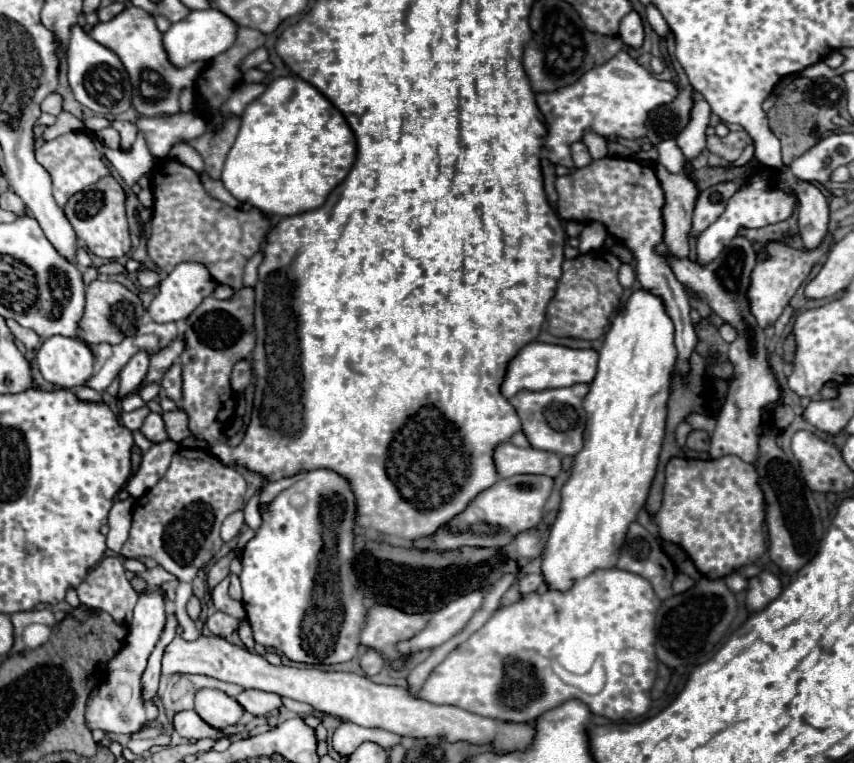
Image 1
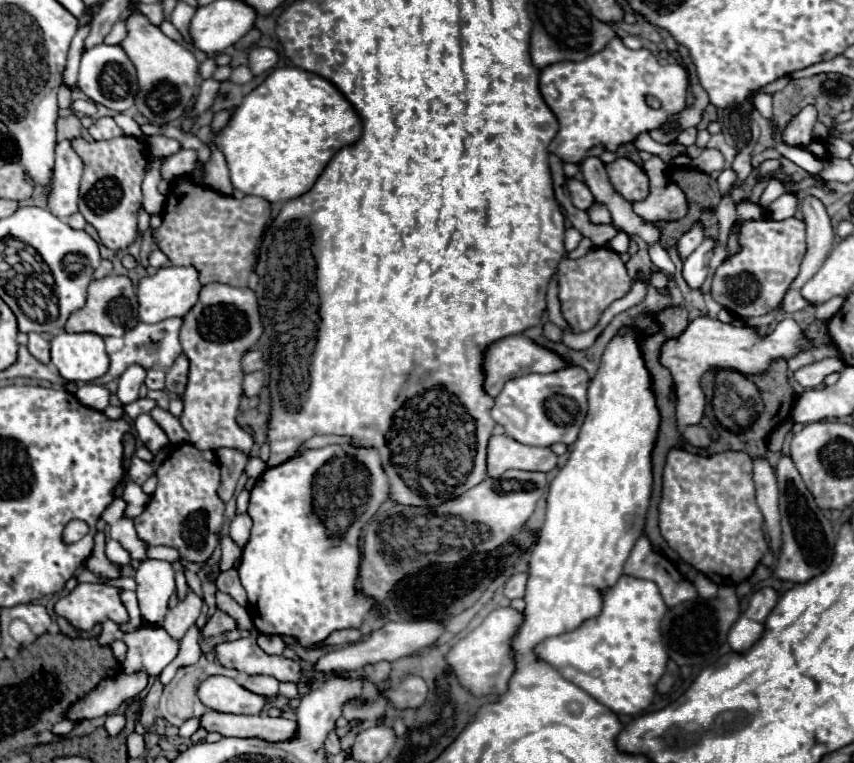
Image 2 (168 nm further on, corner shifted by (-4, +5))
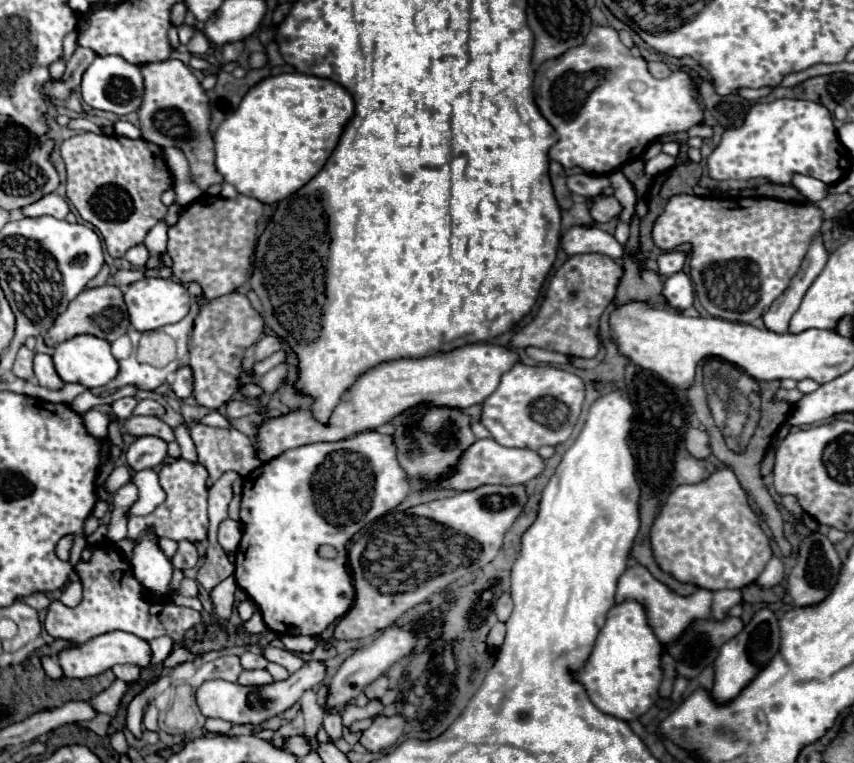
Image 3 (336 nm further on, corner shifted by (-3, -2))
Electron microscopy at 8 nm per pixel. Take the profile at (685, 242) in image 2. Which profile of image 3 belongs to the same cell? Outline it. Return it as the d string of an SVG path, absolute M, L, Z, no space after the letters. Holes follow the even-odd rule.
M672 250L672 252L664 252L660 258L658 258L658 268L660 268L660 274L666 274L666 276L672 276L676 272L680 272L686 264L686 254L684 252L678 252L678 250Z

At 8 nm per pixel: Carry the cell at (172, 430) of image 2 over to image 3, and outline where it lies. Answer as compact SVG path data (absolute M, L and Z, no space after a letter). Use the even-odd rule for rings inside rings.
M132 416L124 422L124 426L132 436L150 434L150 436L162 438L164 442L174 442L174 430L156 416Z

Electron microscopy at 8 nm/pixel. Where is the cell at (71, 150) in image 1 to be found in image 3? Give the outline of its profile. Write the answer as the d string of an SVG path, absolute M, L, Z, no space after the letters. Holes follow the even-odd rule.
M48 194L48 196L40 198L38 202L34 202L30 206L24 206L22 212L24 212L24 216L30 216L30 218L38 218L38 216L48 214L48 216L54 216L58 220L64 220L66 214L70 212L70 206L68 206L64 196Z

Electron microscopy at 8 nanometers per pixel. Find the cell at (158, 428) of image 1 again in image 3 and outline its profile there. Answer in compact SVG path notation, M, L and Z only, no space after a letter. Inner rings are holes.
M140 436L134 440L130 450L126 452L128 464L132 470L144 470L144 468L154 468L164 462L166 458L166 442L160 438L152 436Z

